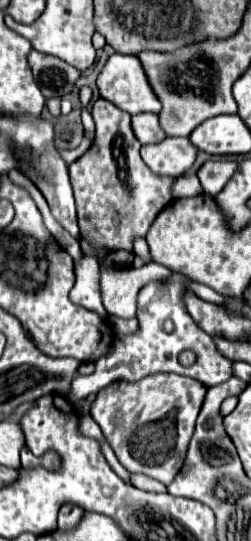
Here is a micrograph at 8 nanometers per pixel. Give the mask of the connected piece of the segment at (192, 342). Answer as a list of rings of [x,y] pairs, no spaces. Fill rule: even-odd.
[[[173,273],[167,279],[147,283],[139,291],[139,297],[137,297],[139,329],[129,335],[117,333],[111,351],[93,363],[95,371],[89,375],[73,377],[71,389],[67,391],[65,397],[75,405],[81,399],[101,391],[103,387],[107,387],[113,381],[137,381],[145,375],[159,373],[159,371],[193,377],[193,379],[201,381],[205,387],[213,387],[213,385],[219,385],[219,383],[231,379],[233,377],[233,361],[217,351],[215,341],[211,337],[207,337],[207,333],[203,333],[191,321],[191,315],[187,313],[185,293],[193,293],[189,289],[189,283],[193,283],[193,279],[183,277],[183,273]],[[183,351],[193,351],[197,355],[193,365],[185,367],[179,363],[179,355]]]

